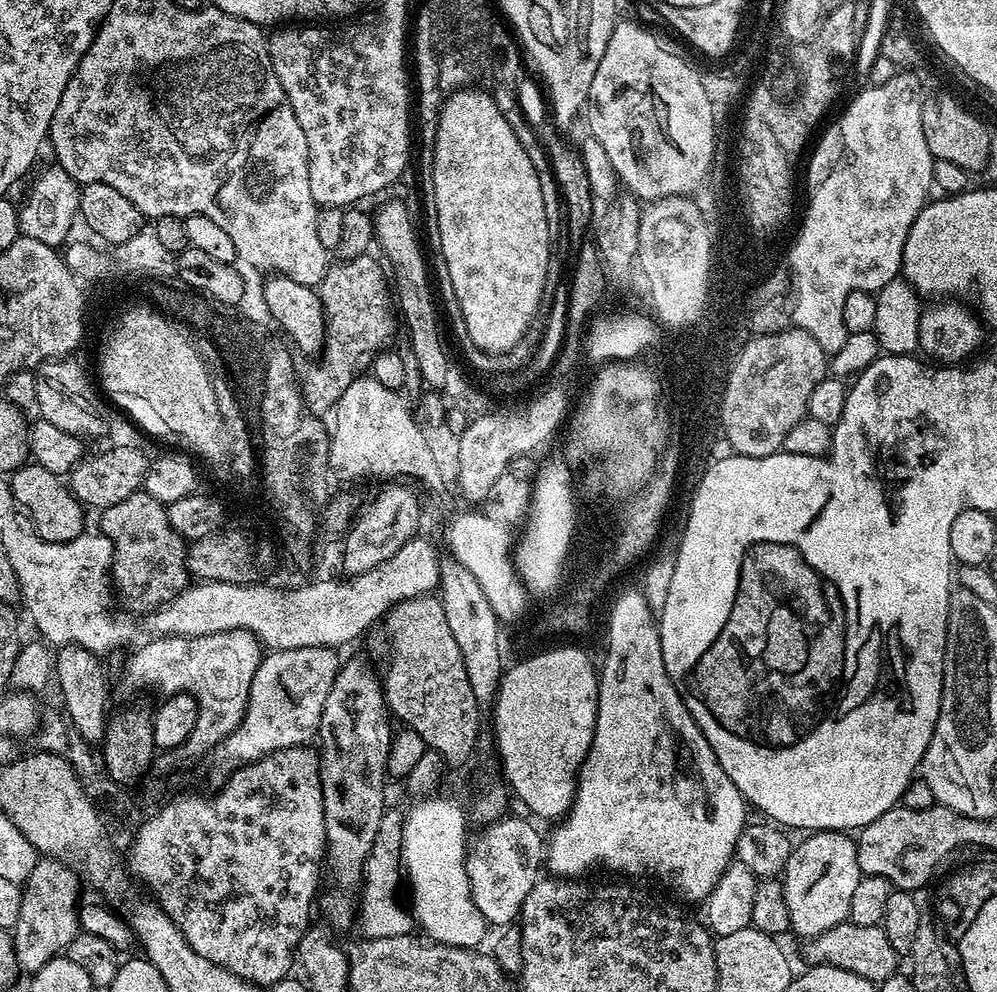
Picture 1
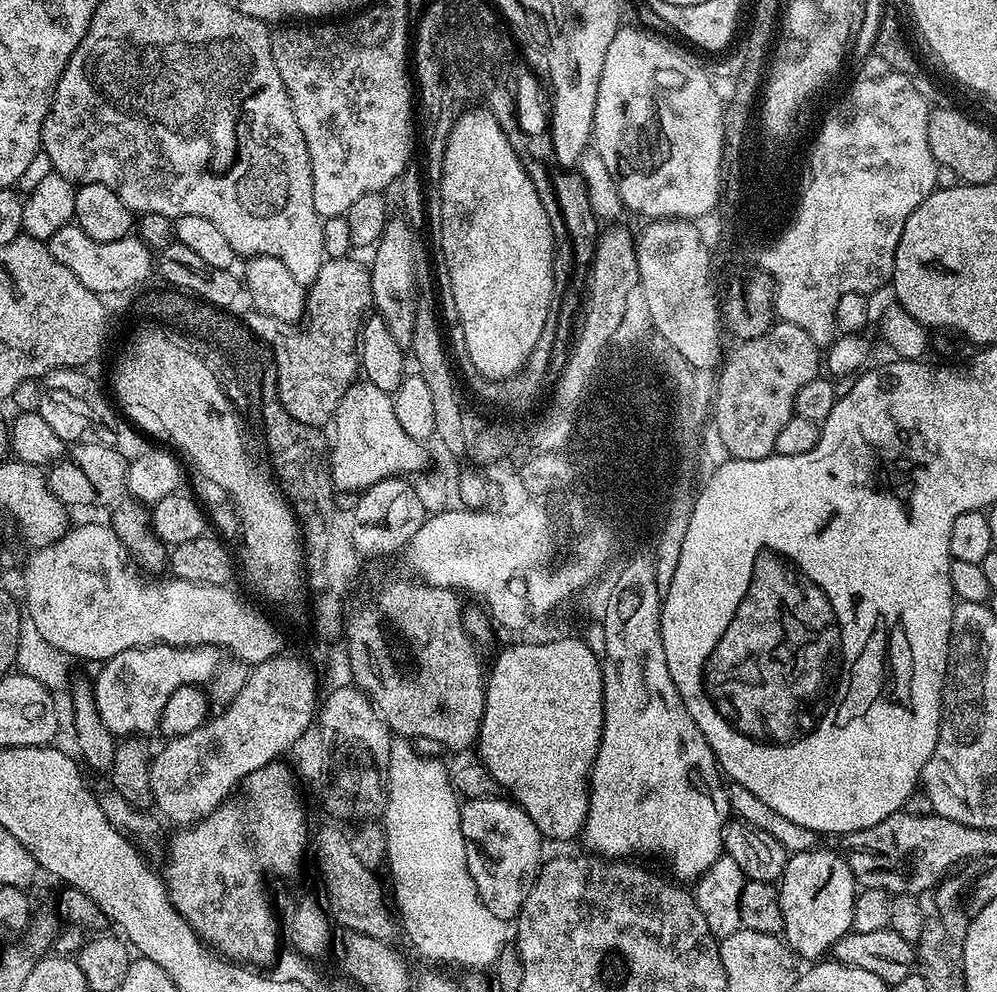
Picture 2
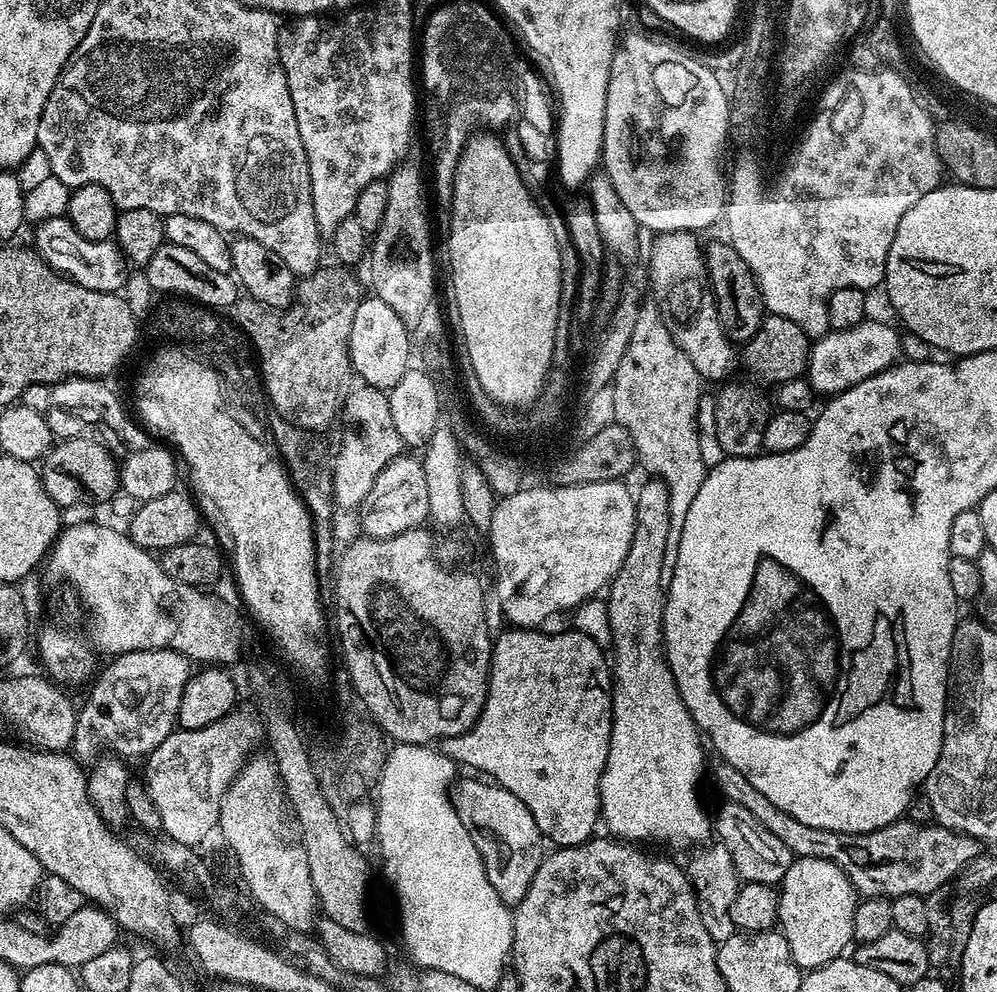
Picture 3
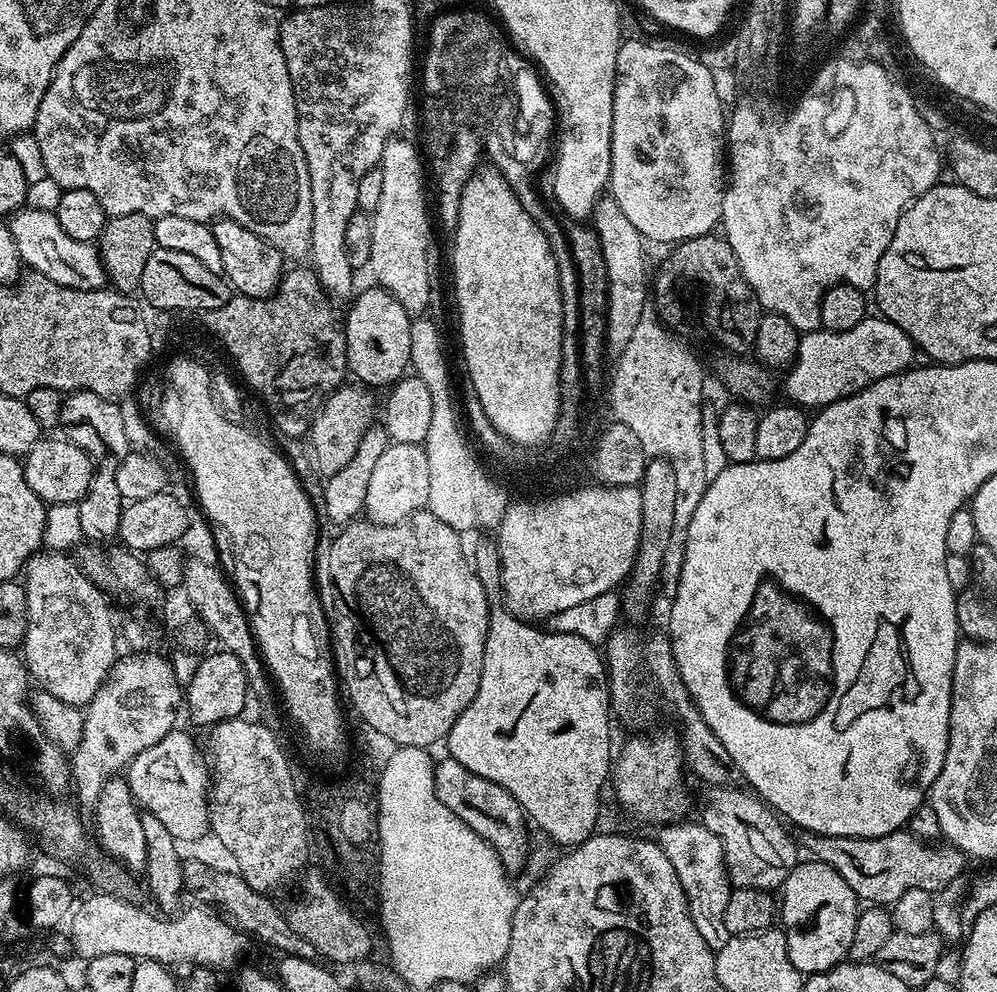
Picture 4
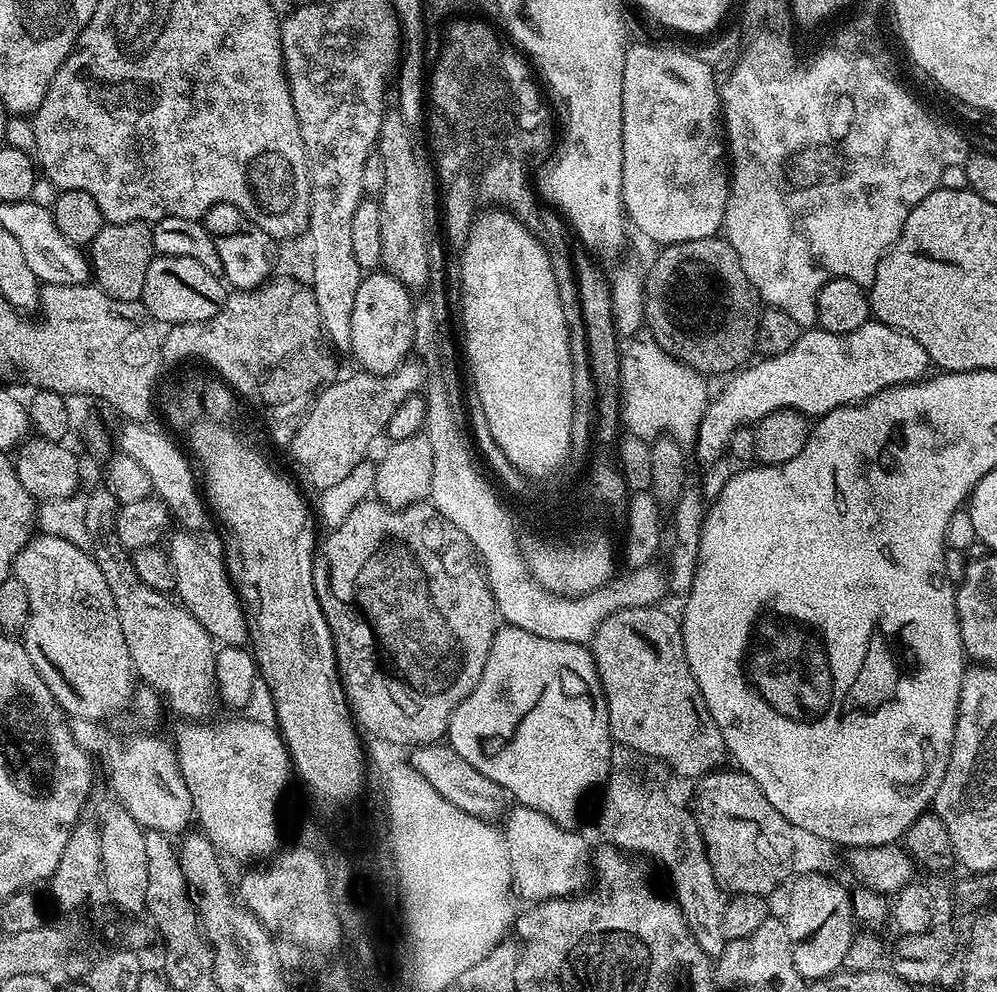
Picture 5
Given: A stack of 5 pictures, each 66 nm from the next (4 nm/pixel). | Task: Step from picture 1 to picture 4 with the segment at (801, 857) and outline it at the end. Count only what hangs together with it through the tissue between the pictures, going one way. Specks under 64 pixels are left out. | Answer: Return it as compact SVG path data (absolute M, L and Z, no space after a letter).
M808 858L808 861L805 862L800 862L797 863L796 867L792 868L790 870L790 874L786 879L784 879L783 885L782 885L782 893L784 892L784 897L780 898L778 900L778 916L779 919L781 920L784 919L784 924L782 923L782 931L784 934L784 937L786 938L786 946L788 947L788 953L790 954L790 962L794 967L796 967L802 974L811 974L813 972L829 972L832 968L835 968L836 965L845 963L849 959L848 951L850 950L850 942L854 942L854 926L856 925L856 917L858 915L858 907L856 908L856 904L858 905L858 898L854 894L854 890L850 890L850 886L846 886L846 882L842 878L842 874L838 874L838 870L834 870L830 866L826 866L825 864L822 863L821 860L817 860L815 858Z

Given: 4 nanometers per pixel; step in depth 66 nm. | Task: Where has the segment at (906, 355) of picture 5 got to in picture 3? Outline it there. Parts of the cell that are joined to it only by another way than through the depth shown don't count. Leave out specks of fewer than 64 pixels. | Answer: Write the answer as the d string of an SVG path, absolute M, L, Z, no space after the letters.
M866 318L858 326L850 326L850 330L829 330L811 345L806 379L813 392L831 398L850 386L858 386L858 382L866 382L866 378L892 367L901 359L901 333L896 333L880 320L872 319Z

